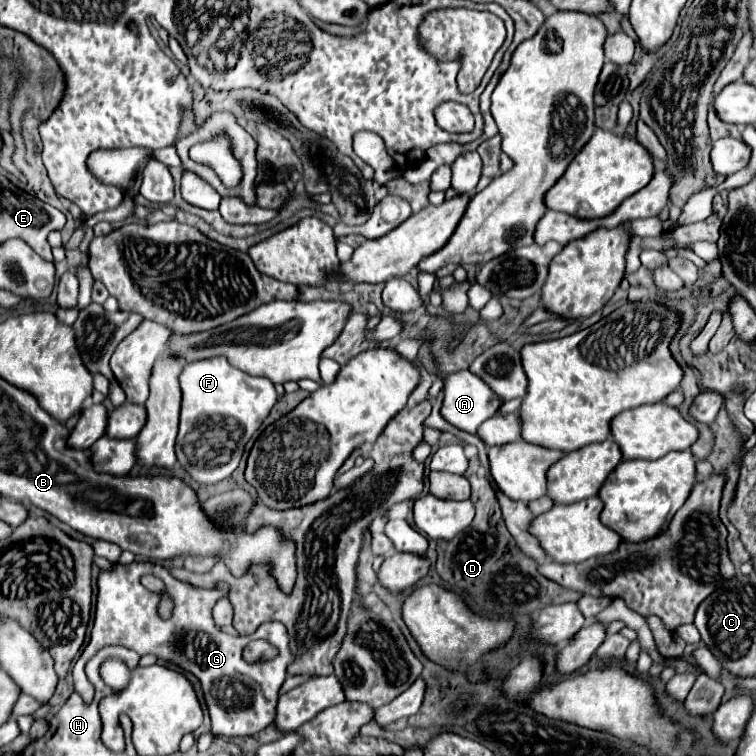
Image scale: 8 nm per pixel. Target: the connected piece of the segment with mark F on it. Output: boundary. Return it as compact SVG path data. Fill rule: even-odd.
M210 357L188 363L180 373L182 413L176 439L178 463L202 485L218 483L238 467L244 445L268 417L278 395L272 381L252 377L232 367L226 357Z

